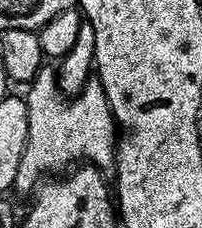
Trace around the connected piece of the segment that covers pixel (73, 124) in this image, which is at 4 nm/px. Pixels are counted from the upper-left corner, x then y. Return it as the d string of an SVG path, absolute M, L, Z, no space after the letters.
M45 66L28 85L27 91L29 133L27 146L23 150L23 162L19 162L16 191L32 193L46 174L60 173L78 162L88 162L102 170L114 167L119 129L109 108L107 94L96 78L86 80L80 92L66 98L54 69Z

